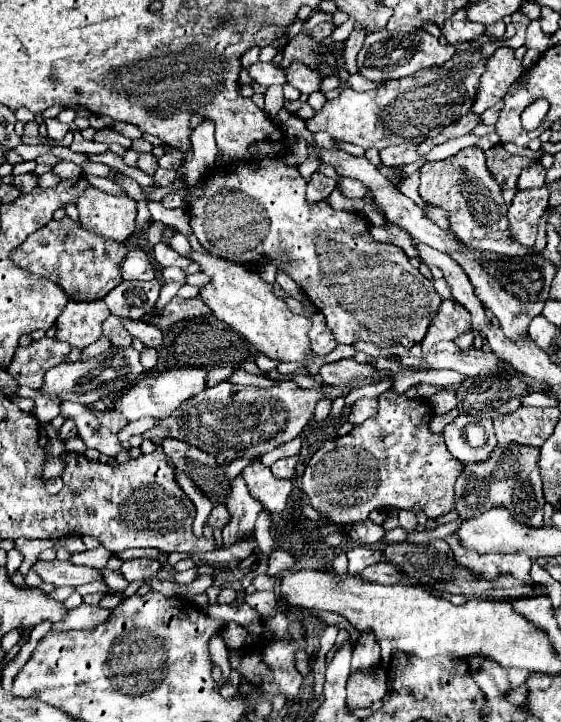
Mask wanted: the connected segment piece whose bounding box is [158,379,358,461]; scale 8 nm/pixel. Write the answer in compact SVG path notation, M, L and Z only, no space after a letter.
M288 379L280 381L276 387L258 389L226 381L186 399L170 417L158 419L158 427L168 429L168 437L196 445L198 449L224 461L264 455L278 445L292 441L312 419L314 407L320 399L334 401L342 395L348 395L356 387L356 383L320 383L318 389L304 389L296 381Z

